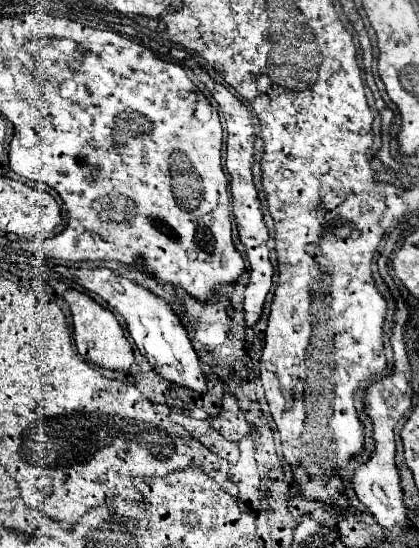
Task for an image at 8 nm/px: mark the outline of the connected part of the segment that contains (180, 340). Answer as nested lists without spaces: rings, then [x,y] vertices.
[[[116,275],[116,311],[124,317],[138,351],[150,361],[154,369],[158,369],[162,377],[198,393],[206,393],[206,381],[200,369],[200,359],[192,349],[192,343],[180,323],[180,317],[162,297],[154,295],[152,291],[144,289],[134,281],[122,281],[122,277]]]

